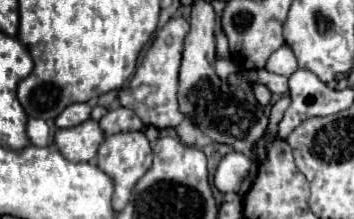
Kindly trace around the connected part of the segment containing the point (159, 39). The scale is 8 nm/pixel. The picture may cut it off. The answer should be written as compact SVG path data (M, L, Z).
M171 18L161 30L157 30L155 40L147 50L147 54L143 56L135 76L129 82L129 87L118 93L121 106L133 108L147 126L151 124L159 130L175 128L185 118L177 108L177 74L179 74L179 62L181 62L187 28L189 24L185 18Z

